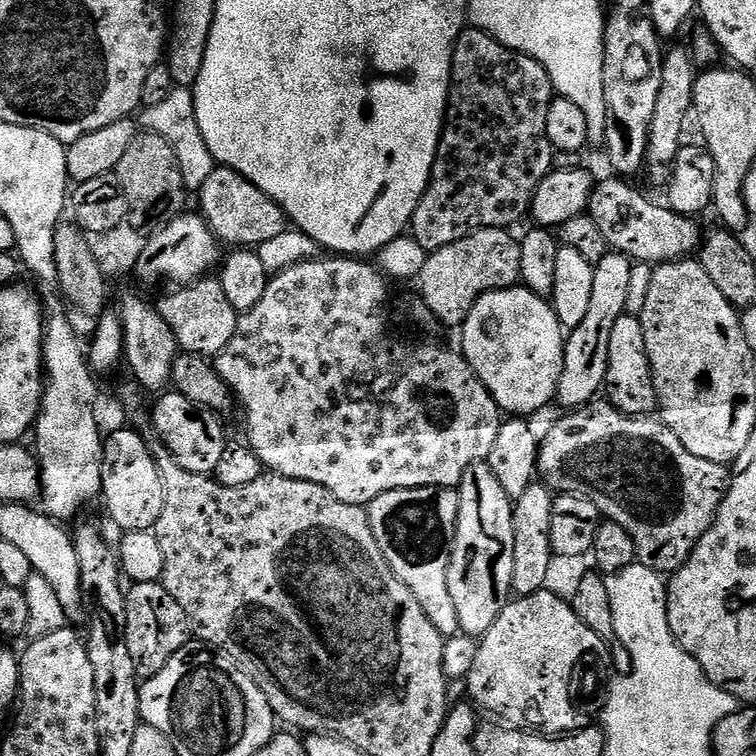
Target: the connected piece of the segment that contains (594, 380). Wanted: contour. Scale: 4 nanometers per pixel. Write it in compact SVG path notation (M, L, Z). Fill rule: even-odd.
M609 251L602 262L594 265L594 287L590 293L590 307L586 318L578 322L576 328L567 333L564 341L564 361L562 378L558 378L558 390L555 403L561 404L564 410L585 408L601 395L606 378L606 366L610 358L610 334L614 322L626 314L626 297L630 291L630 274L633 261L619 252Z

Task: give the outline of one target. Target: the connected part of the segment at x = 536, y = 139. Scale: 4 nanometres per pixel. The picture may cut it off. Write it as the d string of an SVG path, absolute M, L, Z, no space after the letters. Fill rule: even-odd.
M465 27L452 48L448 110L444 113L444 128L440 131L430 182L410 225L410 235L422 250L437 252L480 228L508 230L513 227L511 224L529 215L538 186L554 168L554 149L546 134L546 114L550 114L553 99L550 78L534 58L511 52L490 34Z

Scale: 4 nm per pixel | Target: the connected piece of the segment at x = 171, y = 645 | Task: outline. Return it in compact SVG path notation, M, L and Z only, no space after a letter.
M163 583L132 584L127 589L124 598L124 633L126 646L130 646L130 658L134 661L134 670L141 681L154 678L182 646L190 642L193 635L191 624L188 622L186 610L170 598Z

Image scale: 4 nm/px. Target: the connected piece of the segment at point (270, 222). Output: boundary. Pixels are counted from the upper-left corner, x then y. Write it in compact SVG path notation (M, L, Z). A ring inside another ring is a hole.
M216 166L206 182L202 182L198 197L199 215L203 216L216 239L224 246L236 244L232 246L240 250L252 250L262 242L282 234L290 224L284 211L273 200L233 168Z

